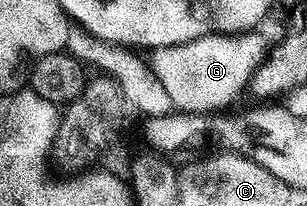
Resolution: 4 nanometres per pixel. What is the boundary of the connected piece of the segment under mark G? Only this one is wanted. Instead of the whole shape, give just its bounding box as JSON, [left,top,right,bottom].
[149,34,268,114]

